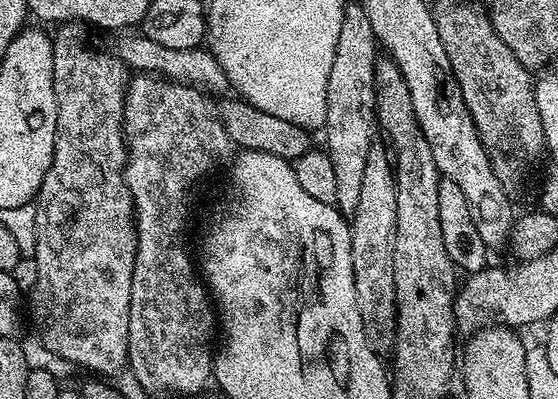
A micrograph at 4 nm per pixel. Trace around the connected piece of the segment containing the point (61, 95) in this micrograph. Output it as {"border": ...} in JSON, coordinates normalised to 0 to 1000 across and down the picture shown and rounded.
{"border":[[[115,55],[97,80],[93,133],[93,183],[97,185],[97,236],[100,238],[100,343],[97,346],[97,396],[82,446],[75,456],[68,484],[68,509],[61,521],[61,559],[65,589],[61,594],[61,649],[68,667],[68,697],[61,707],[57,729],[47,752],[47,782],[54,794],[61,842],[72,852],[75,867],[97,887],[108,890],[142,925],[159,922],[159,935],[179,947],[201,947],[206,932],[229,922],[229,830],[233,827],[233,707],[240,677],[244,644],[244,556],[237,529],[237,491],[222,454],[222,416],[229,409],[229,363],[222,358],[222,233],[233,198],[233,180],[220,153],[199,138],[185,140],[179,130],[163,130],[149,120],[151,100],[143,93],[145,63],[136,55]]]}

